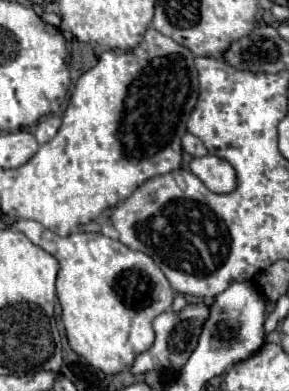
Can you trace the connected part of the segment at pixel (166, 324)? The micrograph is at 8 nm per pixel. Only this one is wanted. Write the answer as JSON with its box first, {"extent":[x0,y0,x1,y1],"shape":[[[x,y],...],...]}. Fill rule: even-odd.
{"extent":[131,303,209,375],"shape":[[[193,303],[193,305],[187,305],[183,311],[177,313],[171,313],[167,315],[161,313],[155,321],[153,321],[153,331],[155,331],[155,341],[153,345],[145,351],[145,353],[139,353],[131,365],[131,373],[133,375],[143,375],[147,371],[153,371],[153,369],[159,369],[159,371],[179,371],[185,361],[189,359],[189,355],[193,353],[193,349],[197,347],[197,339],[199,339],[199,333],[201,333],[201,327],[205,323],[209,315],[209,307],[205,303]]]}

